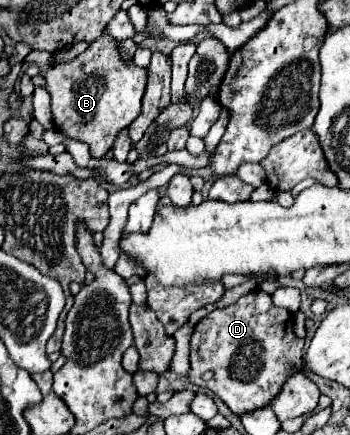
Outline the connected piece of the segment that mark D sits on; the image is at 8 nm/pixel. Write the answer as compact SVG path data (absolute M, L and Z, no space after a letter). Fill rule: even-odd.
M254 288L246 296L242 296L236 304L230 304L226 308L218 308L204 316L196 326L190 342L190 372L188 380L204 390L210 390L216 398L220 398L234 414L240 416L244 410L252 408L264 408L268 406L268 400L276 396L276 390L282 388L284 376L280 376L280 368L284 364L300 364L304 340L296 338L294 334L294 314L274 306L270 294L266 294L260 288ZM204 370L212 370L210 380L202 380Z

